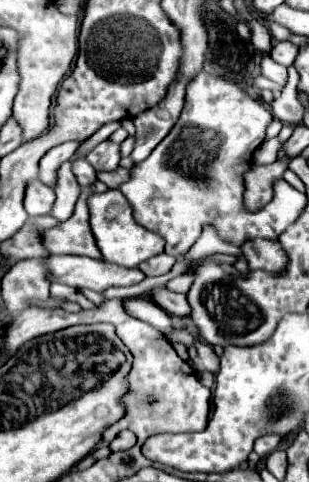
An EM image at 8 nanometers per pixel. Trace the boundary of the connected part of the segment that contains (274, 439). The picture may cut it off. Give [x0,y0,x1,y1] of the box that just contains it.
[254,435,282,457]

